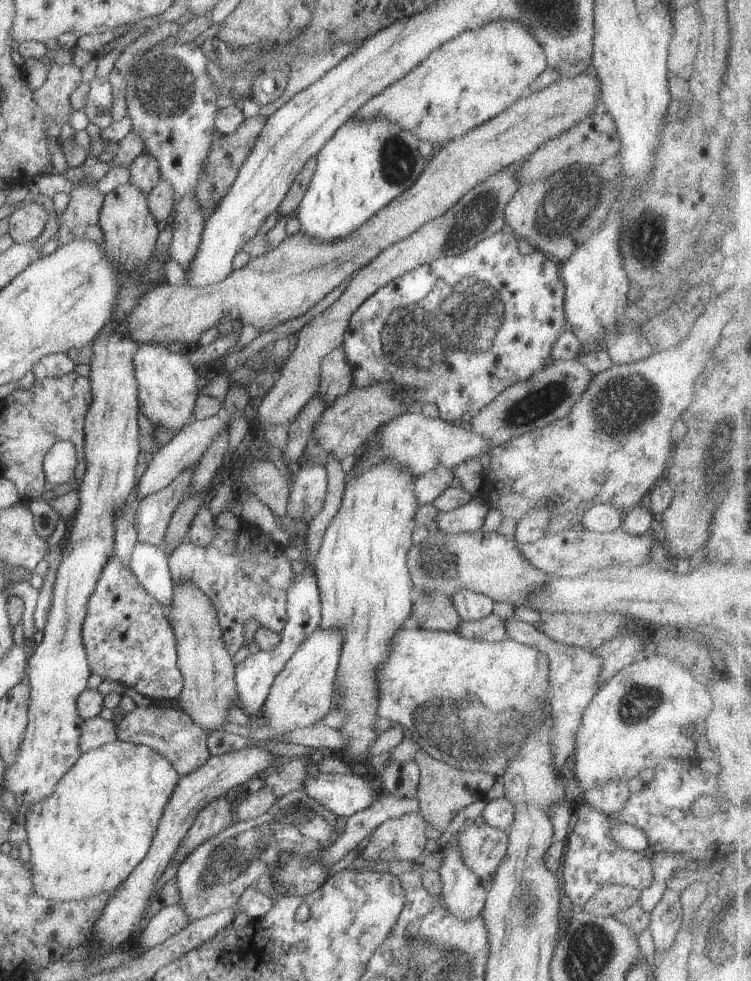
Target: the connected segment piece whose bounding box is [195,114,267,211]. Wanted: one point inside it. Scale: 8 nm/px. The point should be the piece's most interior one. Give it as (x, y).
(228, 153)

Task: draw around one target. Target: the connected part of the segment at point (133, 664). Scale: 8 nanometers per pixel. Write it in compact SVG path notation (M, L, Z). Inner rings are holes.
M115 554L104 566L96 589L90 596L83 625L83 644L92 673L136 689L153 703L179 698L183 690L183 677L178 667L177 643L168 614L145 592L136 576L130 569L124 568Z

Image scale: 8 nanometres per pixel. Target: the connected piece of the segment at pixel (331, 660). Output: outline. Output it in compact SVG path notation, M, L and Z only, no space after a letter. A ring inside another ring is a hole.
M319 626L298 646L285 668L276 676L262 708L262 717L268 718L268 725L274 731L288 733L296 728L314 725L334 707L334 684L344 640L342 627L324 629Z

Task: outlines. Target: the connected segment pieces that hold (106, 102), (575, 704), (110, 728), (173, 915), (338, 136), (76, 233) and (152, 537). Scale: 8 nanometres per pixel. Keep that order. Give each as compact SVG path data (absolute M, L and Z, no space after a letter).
M94 78L82 109L88 120L101 130L108 128L113 122L113 107L113 89L108 78Z
M516 615L505 622L508 638L516 640L520 644L536 646L550 662L549 684L550 684L550 710L554 718L554 728L552 728L552 754L554 754L554 766L562 774L562 768L568 758L574 754L576 732L582 720L583 712L590 701L600 690L600 672L602 672L602 660L594 656L590 650L578 648L578 646L566 646L554 642L552 638L544 636L542 632L525 621L520 620Z
M100 716L84 722L79 748L81 753L114 743L117 739L117 724Z
M177 903L160 910L145 923L139 938L142 951L162 945L168 938L180 933L191 921L184 908Z
M354 118L342 124L314 158L315 172L298 204L296 215L300 219L300 231L320 243L334 243L352 235L374 214L412 187L428 160L421 156L419 142L410 132L401 130L387 119L369 119L358 123Z
M83 179L73 184L72 191L67 195L68 204L65 212L58 218L58 240L60 245L68 245L75 239L89 239L94 243L103 243L103 233L99 226L99 213L105 200L105 195L95 187L96 183L90 179Z
M193 468L184 470L169 486L139 500L136 514L132 515L132 518L140 543L163 549L170 520L176 508L190 494L192 478Z

